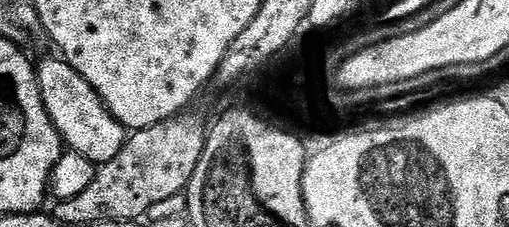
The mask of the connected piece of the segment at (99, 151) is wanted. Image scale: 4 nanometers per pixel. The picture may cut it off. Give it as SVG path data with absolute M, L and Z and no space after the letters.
M61 58L37 61L36 71L48 118L52 118L63 145L69 151L84 154L84 158L96 166L112 162L126 145L128 130L105 108L100 94L96 94L96 90L92 90L76 70L72 70L70 63Z

